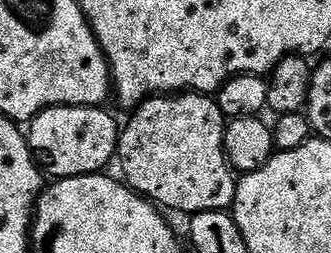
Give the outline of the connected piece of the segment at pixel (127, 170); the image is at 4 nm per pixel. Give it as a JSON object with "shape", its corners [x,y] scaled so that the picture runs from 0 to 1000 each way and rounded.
{"shape":[[[565,360],[553,372],[474,372],[423,407],[423,423],[363,514],[356,652],[375,676],[372,723],[438,791],[520,838],[674,838],[698,826],[716,700],[677,613],[683,462],[637,375]]]}

